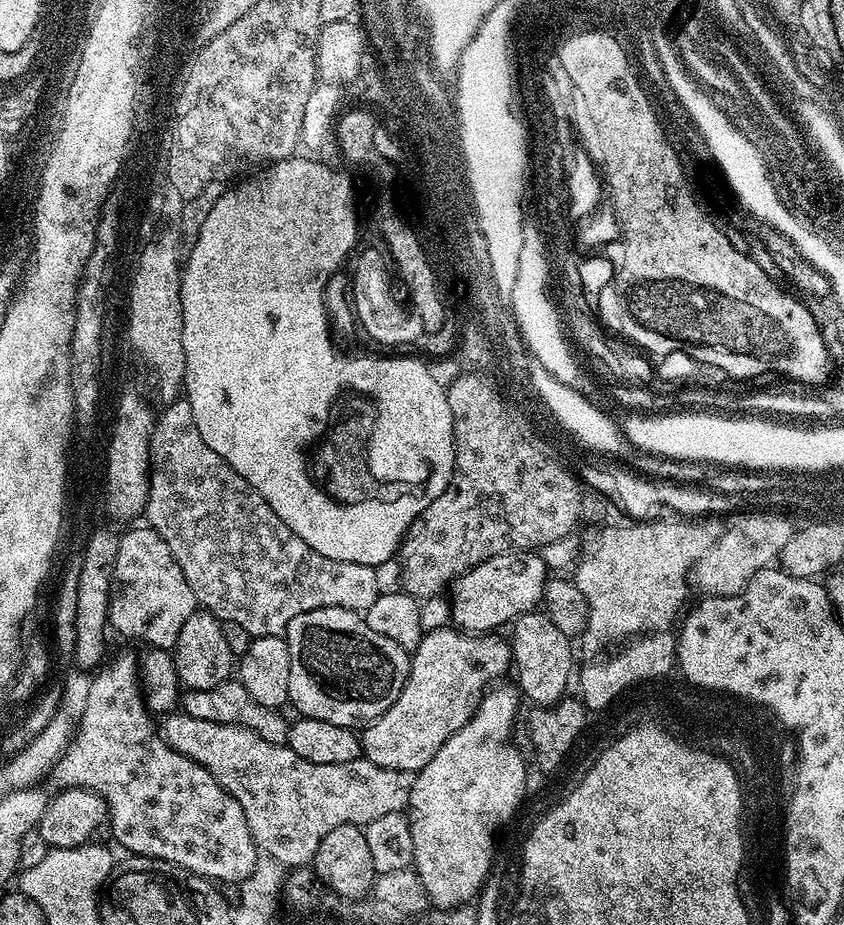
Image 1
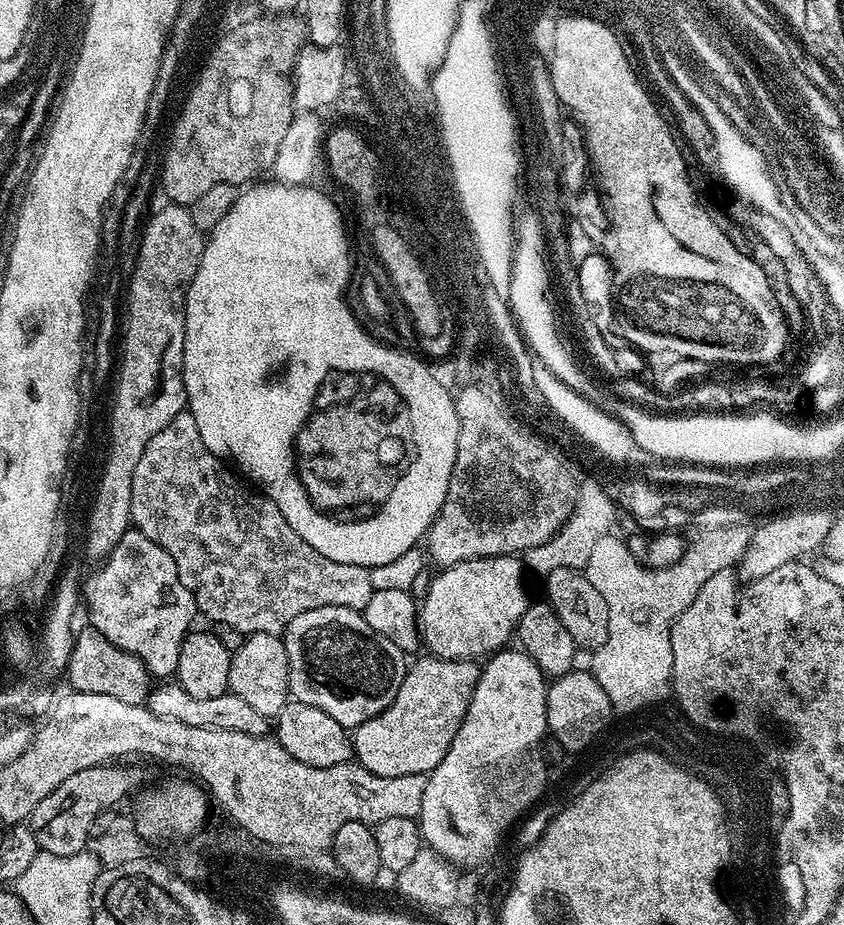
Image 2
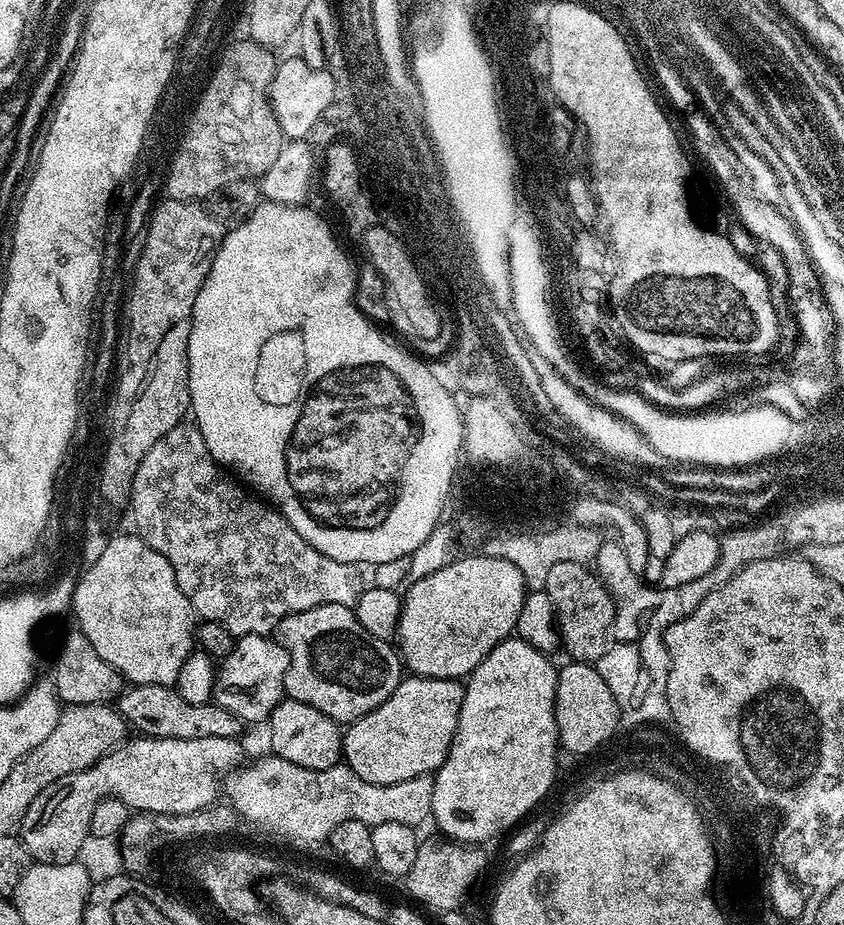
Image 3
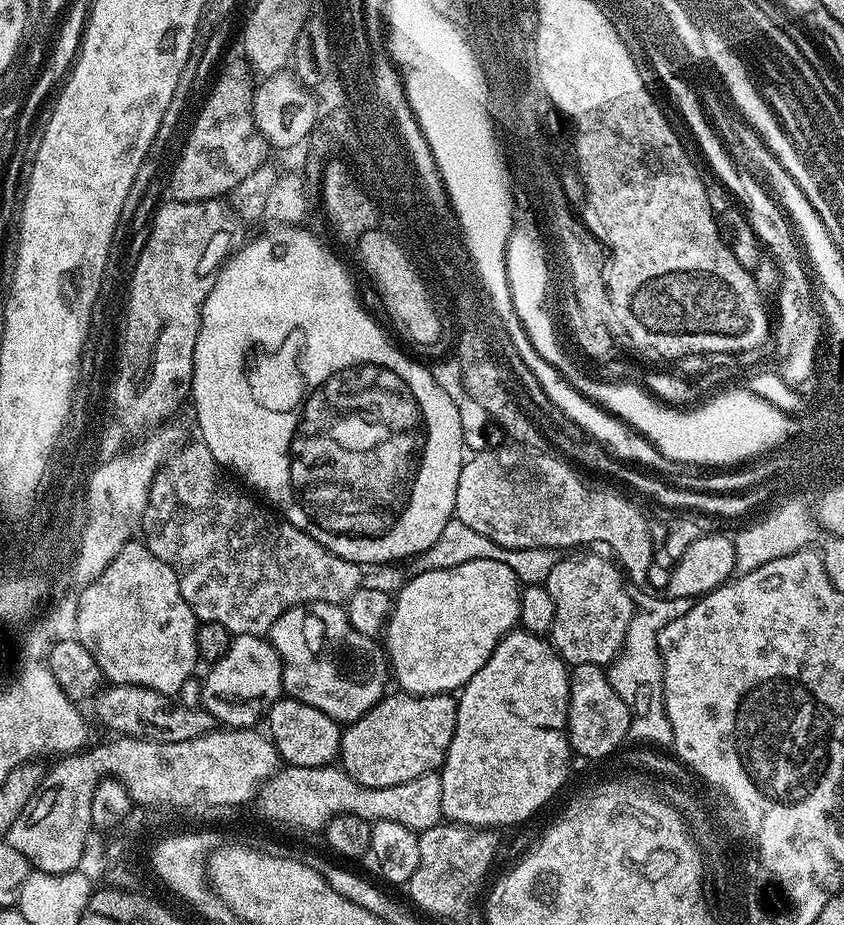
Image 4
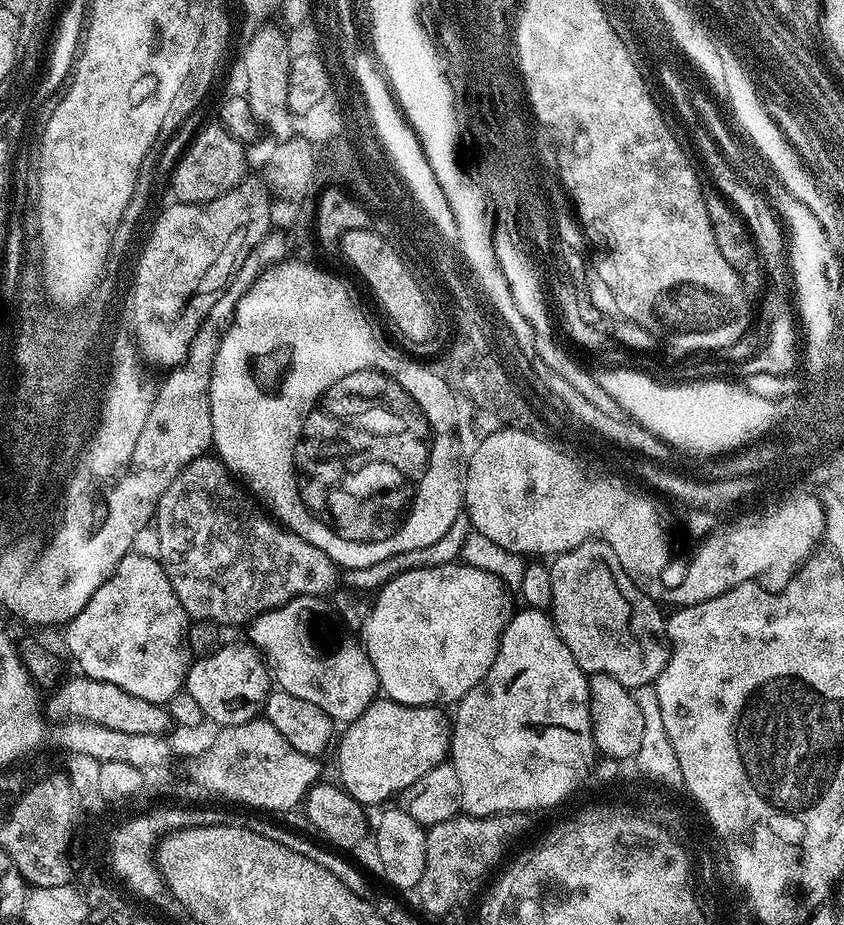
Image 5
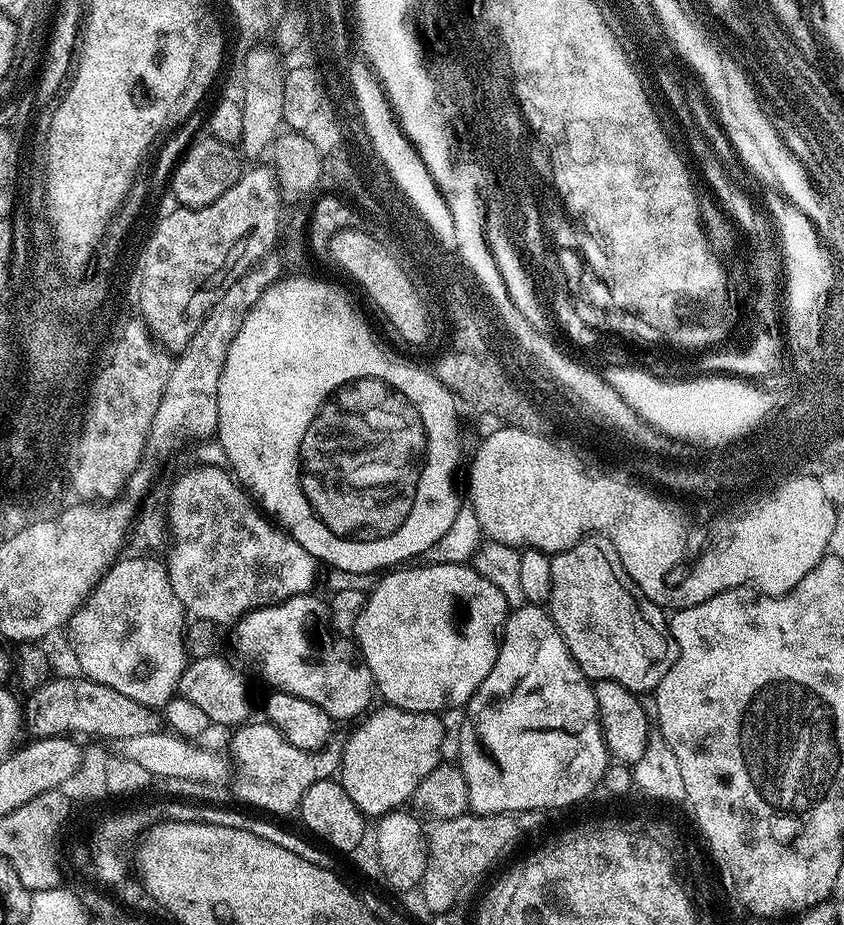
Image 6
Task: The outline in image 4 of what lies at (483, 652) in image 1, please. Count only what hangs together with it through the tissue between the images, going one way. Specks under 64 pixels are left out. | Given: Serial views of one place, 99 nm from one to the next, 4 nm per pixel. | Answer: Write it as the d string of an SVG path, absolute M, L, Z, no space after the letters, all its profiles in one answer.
M397 691L395 695L385 695L384 699L377 702L366 714L362 714L347 725L340 737L339 763L344 771L362 786L371 788L398 786L398 782L410 782L418 778L418 774L435 772L443 768L444 759L450 750L456 725L457 697L452 694L409 696L402 691Z

